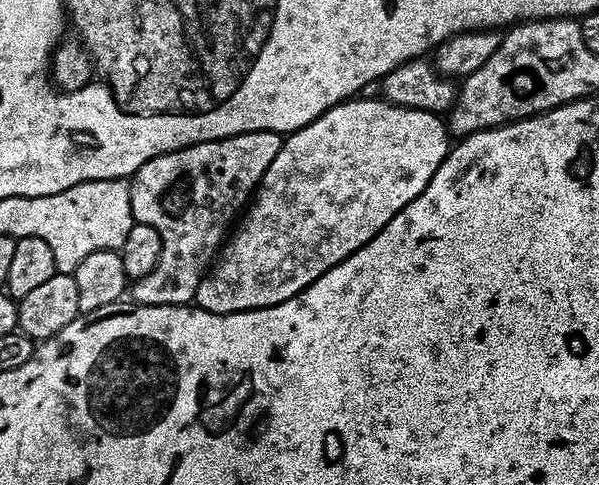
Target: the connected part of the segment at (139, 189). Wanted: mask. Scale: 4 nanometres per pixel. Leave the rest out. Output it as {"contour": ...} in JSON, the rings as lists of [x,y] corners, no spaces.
{"contour":[[[256,131],[226,139],[203,141],[155,157],[132,175],[129,192],[133,218],[136,222],[151,225],[161,238],[161,252],[159,261],[155,261],[155,269],[151,269],[147,277],[132,284],[131,295],[133,291],[134,304],[143,307],[180,307],[192,304],[196,300],[201,278],[214,262],[231,224],[256,192],[267,165],[275,161],[275,153],[279,153],[282,142],[282,136],[273,131]]]}

